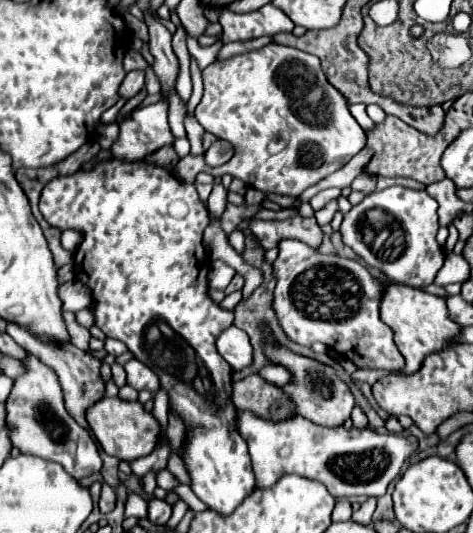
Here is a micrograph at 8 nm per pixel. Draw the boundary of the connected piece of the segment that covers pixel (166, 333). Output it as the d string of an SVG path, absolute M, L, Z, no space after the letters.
M111 159L111 161L103 161L103 163L97 163L93 171L79 171L75 175L65 175L65 177L55 177L53 181L49 181L45 187L43 187L43 193L41 193L41 201L39 201L39 209L43 213L43 217L59 227L61 231L63 229L77 229L83 233L83 243L77 247L75 251L75 279L81 281L83 285L87 285L91 289L91 305L87 307L93 317L95 317L95 325L107 335L107 337L113 337L113 339L119 339L123 341L129 351L141 361L145 363L149 369L153 369L159 379L161 379L161 389L169 395L169 409L173 413L177 413L183 423L185 423L185 439L183 439L183 463L185 463L185 469L189 473L189 479L191 479L191 491L209 507L209 509L215 509L223 515L231 513L241 501L243 501L243 495L251 493L251 487L255 487L255 477L253 477L253 471L251 471L251 461L249 461L249 453L247 453L247 443L245 439L239 435L239 429L237 429L237 407L233 405L231 401L231 391L233 391L233 369L231 365L227 365L227 361L223 361L223 357L219 355L217 347L215 347L215 341L219 337L219 333L223 333L227 327L233 325L233 311L229 309L223 309L219 303L215 303L211 297L209 297L209 285L207 285L207 271L209 271L209 257L207 257L207 251L203 247L203 231L205 227L209 225L209 213L207 213L207 207L203 209L203 201L199 199L197 195L197 189L195 185L187 185L187 183L181 183L173 177L171 171L163 169L163 167L155 167L155 165L149 165L147 161L141 161L141 163L121 163L117 159Z

